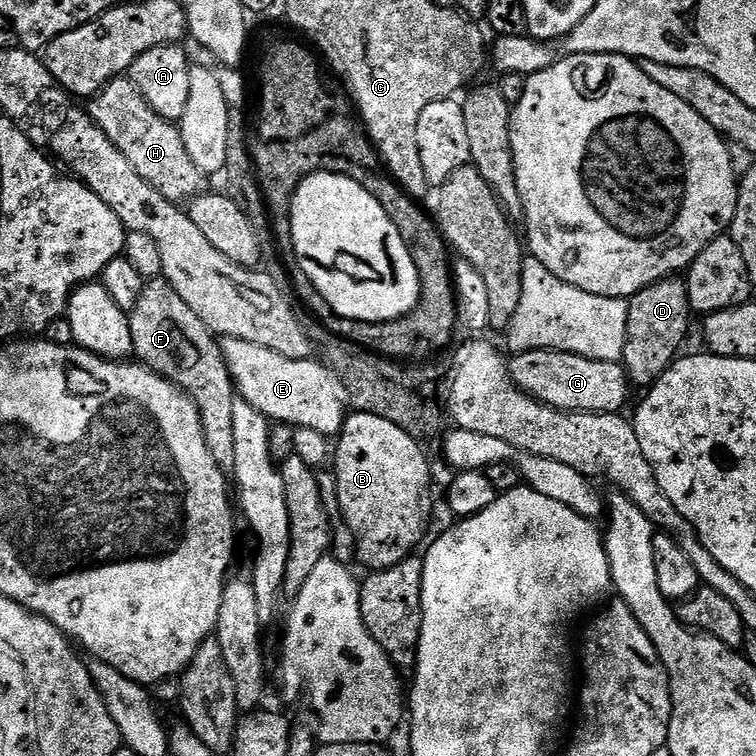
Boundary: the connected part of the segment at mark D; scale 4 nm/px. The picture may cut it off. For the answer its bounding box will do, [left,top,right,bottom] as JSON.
[620,277,691,387]

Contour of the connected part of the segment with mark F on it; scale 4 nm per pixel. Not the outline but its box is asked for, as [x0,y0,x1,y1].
[128,278,238,466]

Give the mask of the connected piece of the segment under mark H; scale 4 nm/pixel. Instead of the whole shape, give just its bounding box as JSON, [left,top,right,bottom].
[86,78,210,205]

